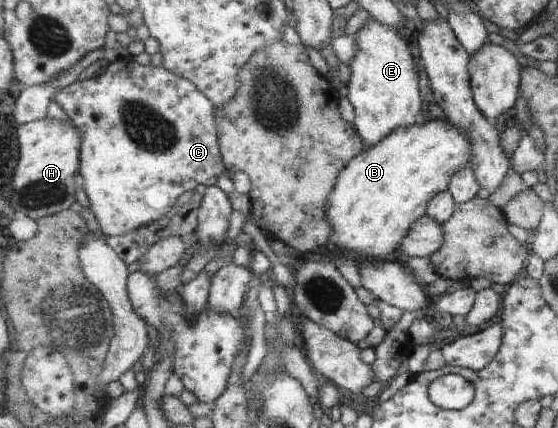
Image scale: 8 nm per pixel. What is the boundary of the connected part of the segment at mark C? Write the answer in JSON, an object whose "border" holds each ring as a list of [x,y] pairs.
{"border":[[[132,56],[129,58],[119,57],[108,64],[103,74],[85,80],[76,80],[73,84],[61,89],[60,92],[57,92],[54,101],[66,113],[72,123],[79,127],[81,134],[83,134],[82,165],[80,168],[83,188],[88,196],[89,207],[92,209],[101,231],[106,237],[123,236],[123,234],[129,234],[133,230],[142,229],[143,226],[153,224],[155,220],[159,220],[165,214],[169,214],[171,208],[179,202],[182,194],[187,191],[195,191],[195,188],[201,186],[201,184],[207,187],[215,186],[217,178],[226,169],[218,139],[218,120],[215,103],[211,102],[211,99],[207,98],[207,95],[203,94],[199,87],[195,86],[194,82],[189,82],[186,78],[179,78],[175,71],[167,70],[162,65],[159,67],[149,64],[141,65],[137,60],[133,60]]]}

